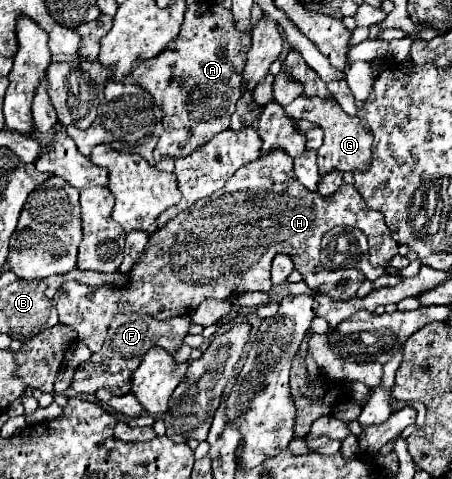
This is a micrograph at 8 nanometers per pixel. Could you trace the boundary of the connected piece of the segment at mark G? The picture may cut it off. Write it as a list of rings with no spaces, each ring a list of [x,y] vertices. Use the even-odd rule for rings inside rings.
[[[298,96],[294,102],[290,102],[288,106],[284,106],[286,116],[290,118],[304,118],[312,124],[316,124],[318,128],[322,128],[324,132],[324,144],[318,148],[318,166],[320,166],[320,176],[338,170],[338,172],[364,172],[366,168],[370,168],[370,160],[372,160],[372,136],[362,128],[360,120],[356,116],[348,116],[338,102],[334,100],[322,100],[318,96],[314,98],[304,98]]]

